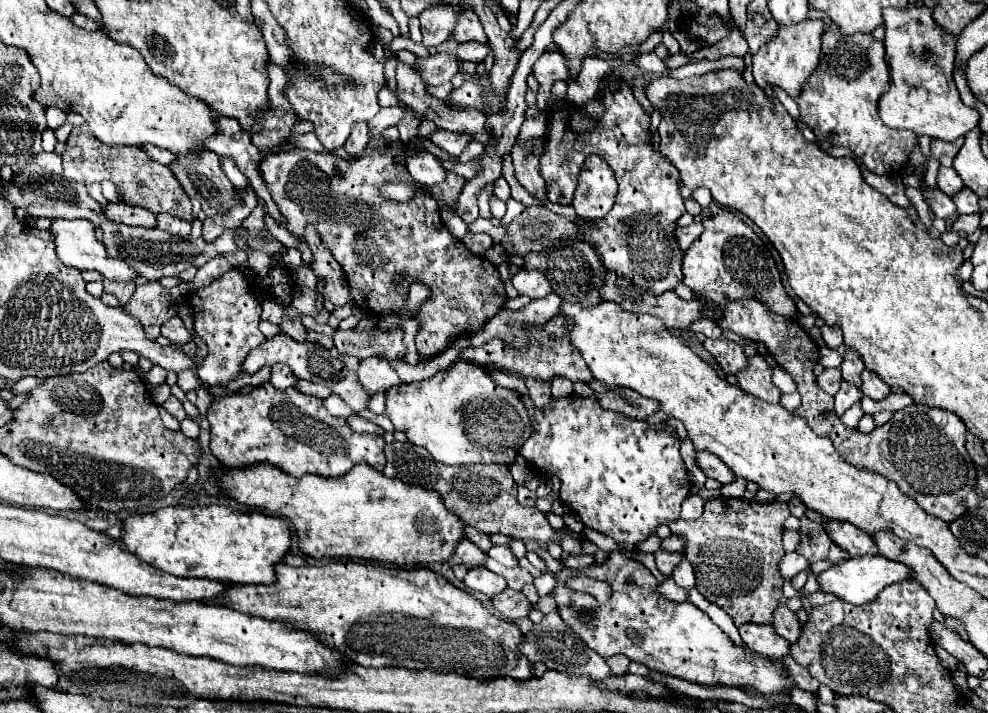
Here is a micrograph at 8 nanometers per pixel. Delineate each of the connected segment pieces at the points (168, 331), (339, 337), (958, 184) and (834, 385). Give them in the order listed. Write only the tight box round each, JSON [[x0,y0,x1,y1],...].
[[161,317,191,345],[333,327,405,361],[937,165,963,197],[817,367,841,395]]

